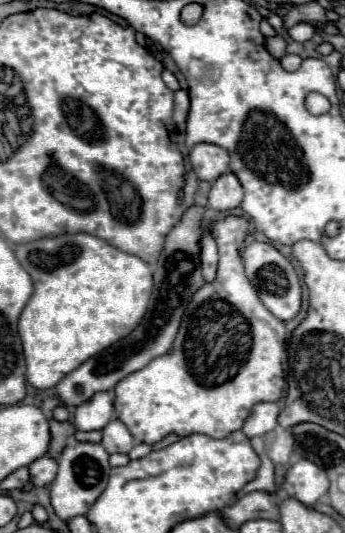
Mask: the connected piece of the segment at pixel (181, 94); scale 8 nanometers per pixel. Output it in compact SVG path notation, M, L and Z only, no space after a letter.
M179 89L175 93L175 109L173 109L173 121L175 121L179 131L185 131L185 121L187 121L187 115L189 115L189 107L191 107L189 93L185 89Z

